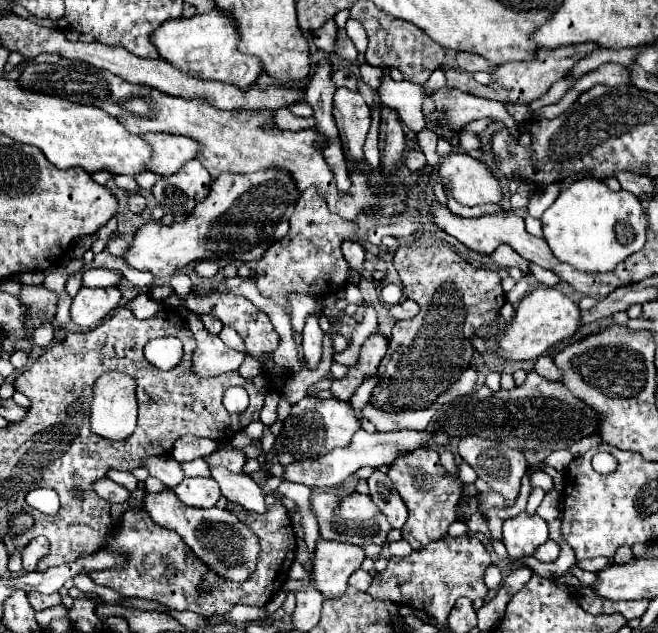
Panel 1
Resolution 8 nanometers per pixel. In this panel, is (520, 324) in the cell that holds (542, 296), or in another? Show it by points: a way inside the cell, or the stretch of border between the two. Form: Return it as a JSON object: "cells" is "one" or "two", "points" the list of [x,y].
{"cells":"one","points":[[528,310]]}

